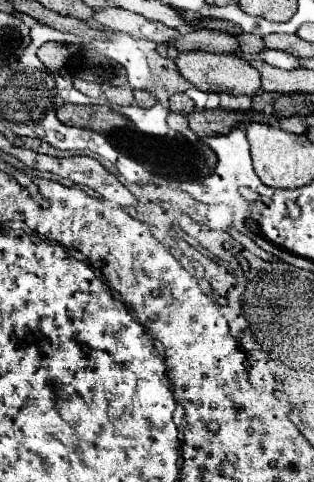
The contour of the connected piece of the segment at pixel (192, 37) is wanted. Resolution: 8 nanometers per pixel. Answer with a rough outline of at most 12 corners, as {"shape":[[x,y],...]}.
{"shape":[[222,31],[178,35],[178,51],[234,53],[240,41]]}

